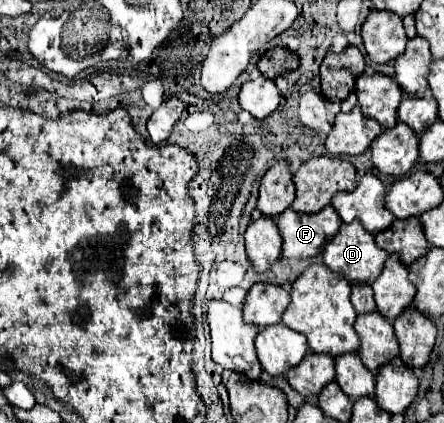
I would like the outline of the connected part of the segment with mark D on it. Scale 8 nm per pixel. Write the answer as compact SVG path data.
M355 219L351 223L343 223L339 227L339 231L335 233L335 237L323 249L323 261L325 261L325 265L329 269L341 273L343 277L347 275L347 279L351 283L369 283L371 285L379 277L379 273L381 273L383 263L385 263L387 257L389 257L389 253L383 251L383 249L379 249L375 245L373 235L361 227L359 219Z

